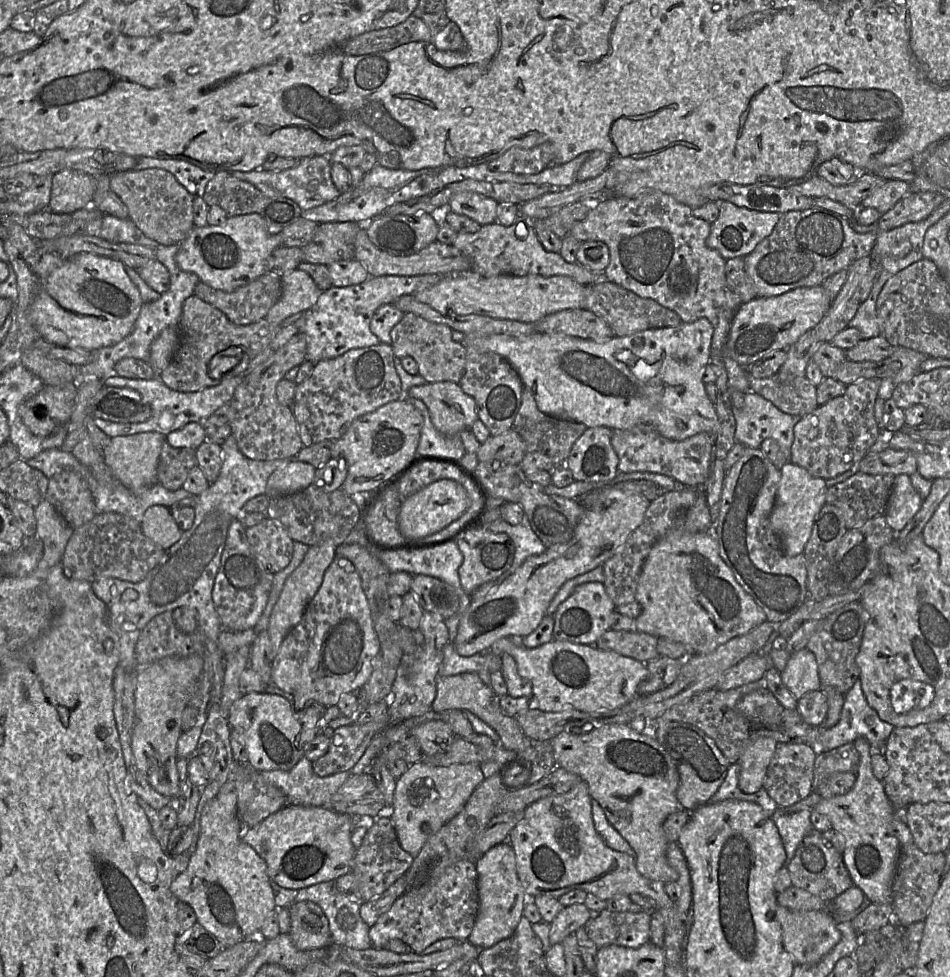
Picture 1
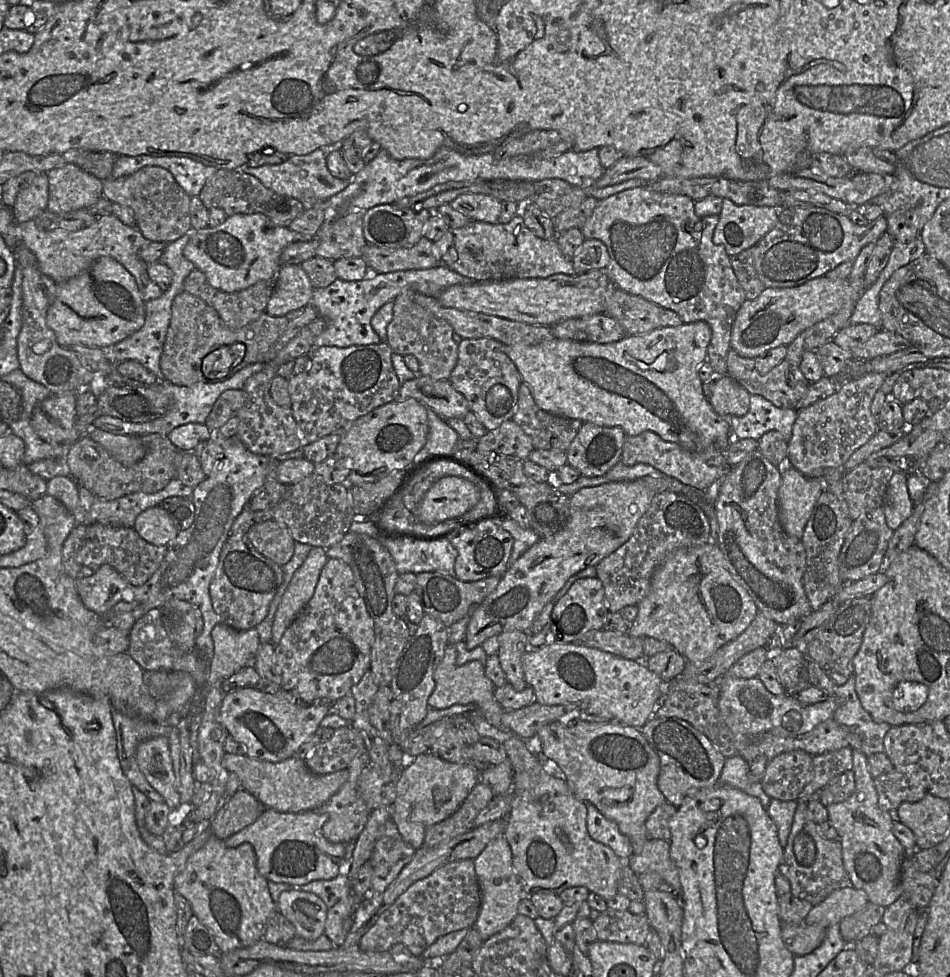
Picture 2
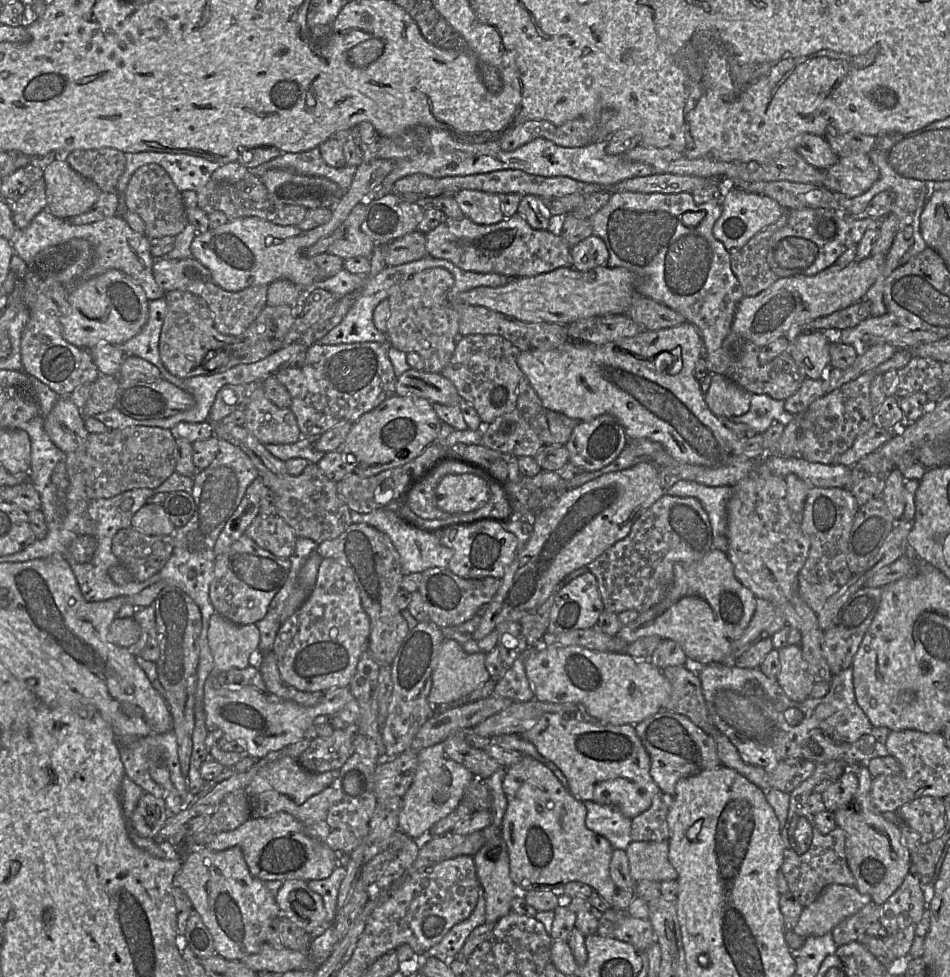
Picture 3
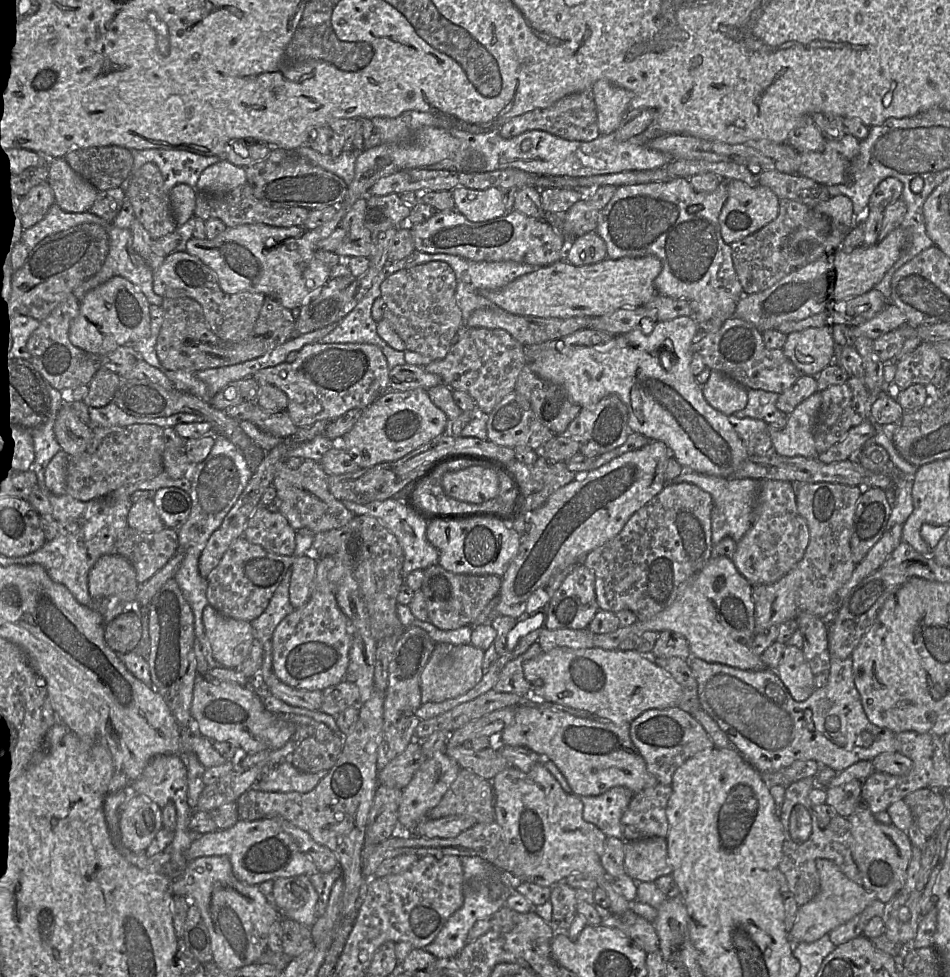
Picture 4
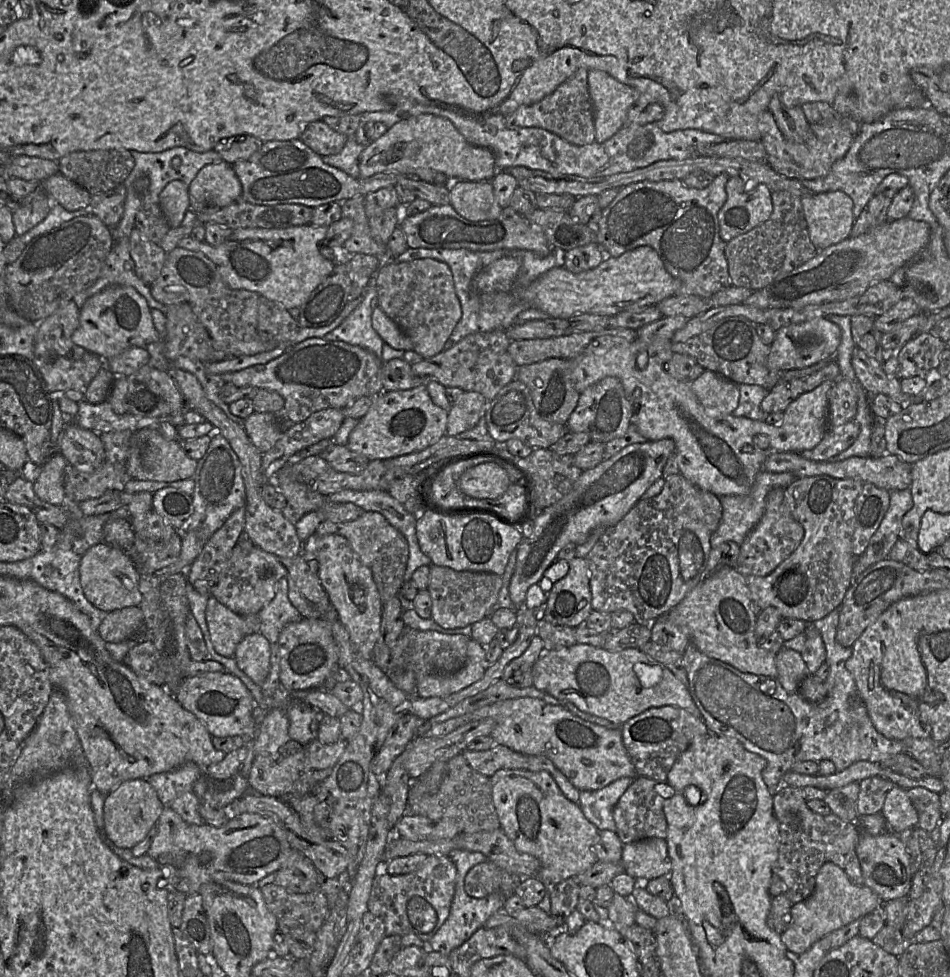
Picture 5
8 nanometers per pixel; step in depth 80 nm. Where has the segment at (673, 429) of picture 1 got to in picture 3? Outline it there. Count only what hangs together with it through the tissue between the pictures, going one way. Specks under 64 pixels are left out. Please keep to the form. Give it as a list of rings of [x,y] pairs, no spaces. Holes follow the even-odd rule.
[[[685,321],[671,328],[640,330],[633,337],[602,345],[568,341],[553,349],[519,352],[517,364],[547,409],[578,421],[610,414],[624,427],[629,440],[649,439],[662,444],[679,462],[716,467],[734,455],[738,443],[747,438],[749,428],[719,417],[709,409],[700,381],[695,377],[696,364],[701,357],[705,357],[701,332],[696,325]]]

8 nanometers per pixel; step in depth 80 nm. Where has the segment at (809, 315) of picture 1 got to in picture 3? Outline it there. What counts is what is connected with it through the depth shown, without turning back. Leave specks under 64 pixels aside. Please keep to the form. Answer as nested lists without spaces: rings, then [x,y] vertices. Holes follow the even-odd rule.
[[[871,255],[845,267],[836,264],[813,276],[777,278],[767,289],[754,297],[744,296],[739,302],[732,332],[762,348],[781,337],[794,340],[802,333],[802,325],[830,315],[863,299],[881,274],[886,255]]]

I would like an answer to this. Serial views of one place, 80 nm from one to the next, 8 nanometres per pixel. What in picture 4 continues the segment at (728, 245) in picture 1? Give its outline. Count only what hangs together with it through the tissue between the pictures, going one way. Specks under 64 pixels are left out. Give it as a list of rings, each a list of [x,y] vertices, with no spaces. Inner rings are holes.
[[[734,179],[728,180],[727,191],[728,197],[722,207],[718,221],[720,225],[720,235],[723,241],[729,246],[758,231],[776,218],[779,199],[768,187],[752,187],[742,181]]]

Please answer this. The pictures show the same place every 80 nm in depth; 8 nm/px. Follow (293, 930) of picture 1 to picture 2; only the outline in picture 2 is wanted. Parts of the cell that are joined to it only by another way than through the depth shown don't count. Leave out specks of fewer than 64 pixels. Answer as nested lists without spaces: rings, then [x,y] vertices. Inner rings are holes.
[[[299,889],[283,891],[278,911],[295,926],[297,936],[314,941],[324,934],[327,907],[316,894]]]

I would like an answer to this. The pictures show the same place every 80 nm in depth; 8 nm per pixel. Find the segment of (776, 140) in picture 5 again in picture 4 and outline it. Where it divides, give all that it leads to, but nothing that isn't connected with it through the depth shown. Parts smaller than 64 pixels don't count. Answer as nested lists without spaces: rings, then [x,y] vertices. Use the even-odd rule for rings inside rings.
[[[847,134],[840,140],[827,140],[821,151],[801,152],[801,163],[797,174],[825,186],[842,184],[847,180],[850,164],[859,153],[859,143],[860,141],[855,136]]]

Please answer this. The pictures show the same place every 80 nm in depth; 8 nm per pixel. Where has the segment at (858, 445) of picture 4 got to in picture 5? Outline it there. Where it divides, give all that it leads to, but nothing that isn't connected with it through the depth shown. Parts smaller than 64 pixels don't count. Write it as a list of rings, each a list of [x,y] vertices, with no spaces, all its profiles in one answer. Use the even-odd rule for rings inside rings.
[[[850,421],[833,429],[828,429],[821,442],[811,450],[800,453],[803,457],[813,460],[829,462],[829,460],[846,449],[857,439],[860,426],[857,422]]]

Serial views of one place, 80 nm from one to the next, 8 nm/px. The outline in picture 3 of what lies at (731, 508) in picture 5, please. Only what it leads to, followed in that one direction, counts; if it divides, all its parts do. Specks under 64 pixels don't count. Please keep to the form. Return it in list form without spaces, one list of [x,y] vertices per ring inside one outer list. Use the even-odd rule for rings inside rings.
[[[680,479],[666,492],[672,496],[694,497],[708,514],[714,535],[725,535],[727,528],[727,503],[732,496],[732,486],[711,487]]]

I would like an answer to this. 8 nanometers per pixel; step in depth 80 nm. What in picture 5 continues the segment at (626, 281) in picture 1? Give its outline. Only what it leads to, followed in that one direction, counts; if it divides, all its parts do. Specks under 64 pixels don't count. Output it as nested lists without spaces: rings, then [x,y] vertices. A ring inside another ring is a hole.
[[[719,174],[703,189],[687,187],[681,180],[641,181],[619,188],[616,198],[602,211],[596,227],[597,243],[606,256],[618,257],[641,246],[652,247],[666,270],[680,282],[675,295],[708,297],[732,284],[725,255],[726,242],[720,236],[718,212],[727,199],[726,183],[730,177]]]

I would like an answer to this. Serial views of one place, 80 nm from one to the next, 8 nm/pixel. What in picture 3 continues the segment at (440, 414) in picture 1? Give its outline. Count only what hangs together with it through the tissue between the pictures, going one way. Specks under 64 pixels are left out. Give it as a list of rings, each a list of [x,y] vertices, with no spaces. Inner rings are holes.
[[[408,369],[396,378],[396,392],[399,396],[417,396],[432,404],[459,406],[462,402],[455,386],[442,374],[425,370]]]

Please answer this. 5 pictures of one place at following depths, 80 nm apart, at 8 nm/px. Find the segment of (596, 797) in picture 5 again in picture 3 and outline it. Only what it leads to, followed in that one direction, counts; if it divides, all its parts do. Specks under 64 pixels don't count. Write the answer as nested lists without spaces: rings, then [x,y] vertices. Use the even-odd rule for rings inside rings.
[[[584,801],[587,808],[586,827],[606,838],[614,849],[626,850],[631,839],[631,819],[613,805]]]

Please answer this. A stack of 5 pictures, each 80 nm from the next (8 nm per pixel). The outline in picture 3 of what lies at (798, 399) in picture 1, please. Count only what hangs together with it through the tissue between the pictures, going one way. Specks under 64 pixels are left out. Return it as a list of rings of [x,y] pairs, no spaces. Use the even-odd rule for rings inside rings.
[[[731,332],[724,339],[721,347],[712,353],[706,353],[705,358],[708,369],[711,373],[718,373],[729,378],[748,393],[766,394],[776,400],[785,401],[799,390],[802,382],[806,378],[804,373],[801,372],[796,362],[788,352],[780,354],[765,365],[761,365],[759,362],[759,352],[760,348],[757,347],[754,343]]]

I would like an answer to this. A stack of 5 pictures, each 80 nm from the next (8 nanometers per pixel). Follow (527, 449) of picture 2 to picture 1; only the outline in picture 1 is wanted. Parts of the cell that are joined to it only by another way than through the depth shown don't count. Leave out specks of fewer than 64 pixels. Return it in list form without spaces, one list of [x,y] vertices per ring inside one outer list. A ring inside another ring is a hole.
[[[511,428],[500,435],[491,435],[485,442],[481,443],[476,455],[478,462],[498,461],[505,465],[519,465],[526,453],[524,441]]]

